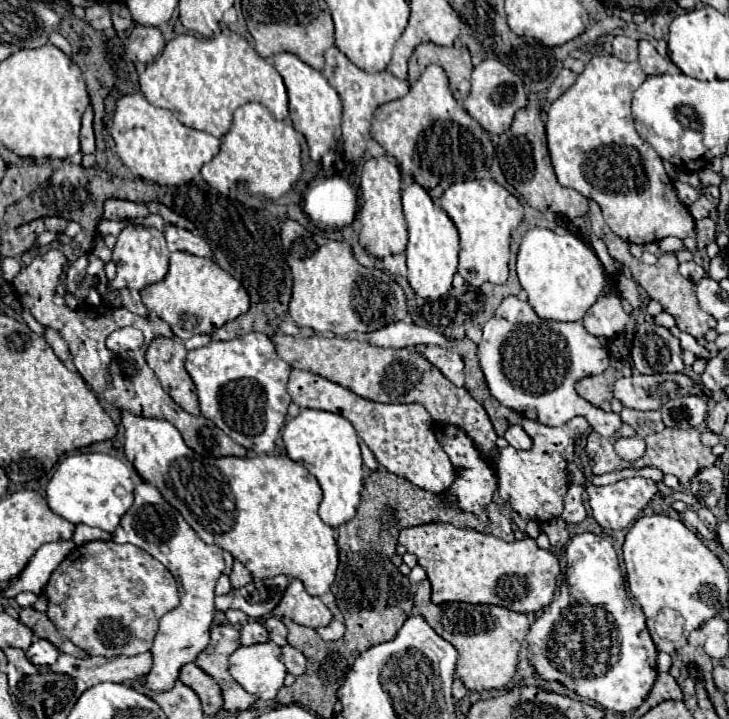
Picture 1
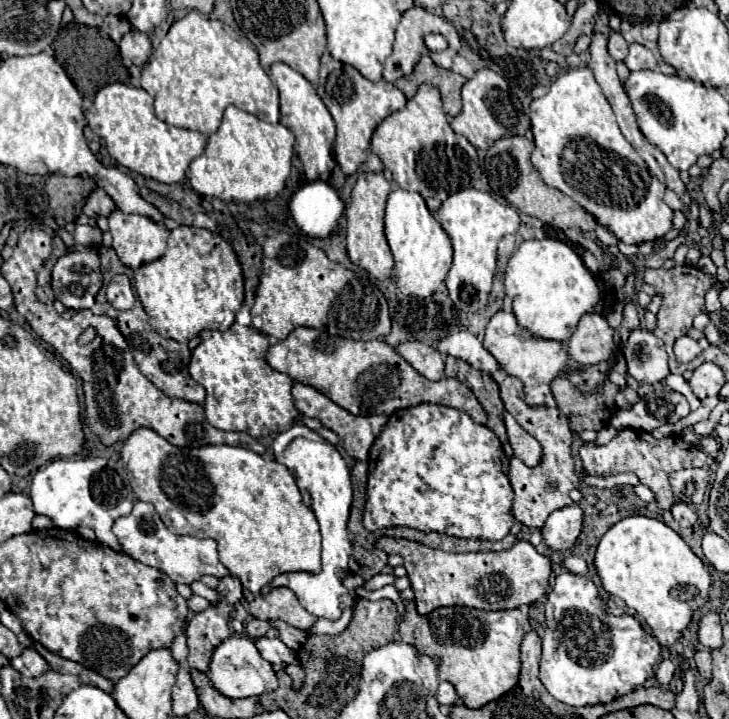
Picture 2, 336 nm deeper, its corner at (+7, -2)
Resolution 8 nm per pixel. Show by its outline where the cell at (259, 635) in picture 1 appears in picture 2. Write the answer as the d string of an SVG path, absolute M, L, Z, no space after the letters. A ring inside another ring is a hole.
M260 638L256 640L256 648L262 654L264 660L268 660L270 664L278 664L278 666L288 666L288 664L300 664L300 658L294 650L290 650L280 638Z

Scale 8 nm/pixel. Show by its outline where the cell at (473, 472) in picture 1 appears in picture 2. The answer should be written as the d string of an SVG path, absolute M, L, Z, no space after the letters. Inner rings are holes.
M418 404L394 412L370 448L368 464L366 506L362 516L366 530L408 526L456 538L502 540L512 528L514 490L508 482L508 458L496 434L476 424L462 410L438 404Z

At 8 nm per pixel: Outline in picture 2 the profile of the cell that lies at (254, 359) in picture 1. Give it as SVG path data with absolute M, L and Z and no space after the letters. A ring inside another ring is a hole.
M232 324L226 332L218 330L204 330L200 334L202 344L192 350L190 360L190 374L192 378L206 388L206 402L204 412L206 420L218 428L218 430L238 430L248 432L254 438L272 434L272 432L284 432L294 426L294 420L298 418L298 410L294 406L294 398L290 394L292 390L292 378L286 374L280 374L272 370L266 362L266 350L268 350L268 338L262 332L256 332L252 326L240 326Z

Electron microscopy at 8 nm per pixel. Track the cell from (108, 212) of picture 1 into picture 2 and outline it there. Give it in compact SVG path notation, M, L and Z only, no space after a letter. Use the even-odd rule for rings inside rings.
M96 188L96 190L88 196L82 212L84 212L88 218L96 218L96 216L108 216L114 208L116 208L116 204L112 202L112 198L108 198L108 194L106 194L102 188Z

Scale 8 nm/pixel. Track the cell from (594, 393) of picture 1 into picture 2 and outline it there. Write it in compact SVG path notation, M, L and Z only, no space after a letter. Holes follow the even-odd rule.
M556 376L550 384L558 408L568 416L570 428L574 432L582 430L600 430L608 426L612 414L618 410L614 396L618 388L610 382L602 388L600 394L584 396L568 380L568 376Z

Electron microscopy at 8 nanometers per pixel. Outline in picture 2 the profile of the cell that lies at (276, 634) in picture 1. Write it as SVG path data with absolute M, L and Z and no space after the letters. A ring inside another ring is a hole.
M250 620L248 624L246 624L246 634L250 636L250 638L260 638L260 636L264 636L266 634L266 630L270 628L270 622L264 622L264 620Z

